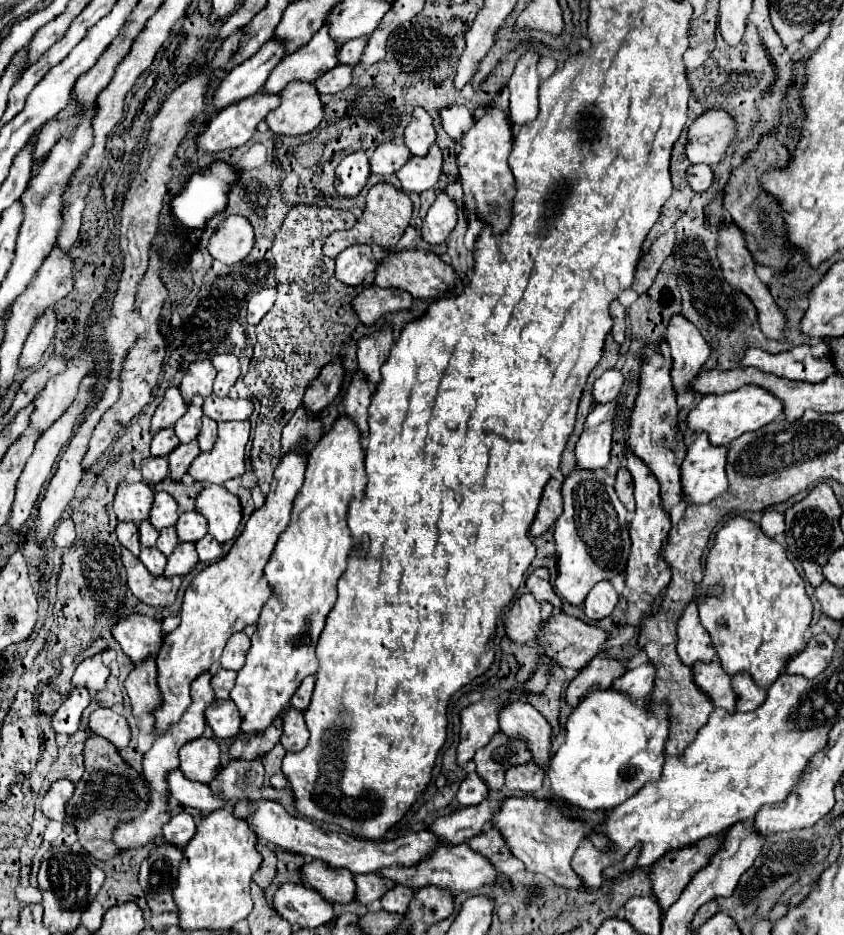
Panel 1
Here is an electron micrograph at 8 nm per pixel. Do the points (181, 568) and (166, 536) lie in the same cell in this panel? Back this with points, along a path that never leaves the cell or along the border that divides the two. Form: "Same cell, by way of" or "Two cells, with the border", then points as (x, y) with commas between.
Two cells, with the border (167, 557), (169, 557), (171, 554), (173, 554), (174, 551), (176, 551), (177, 546), (180, 543)

